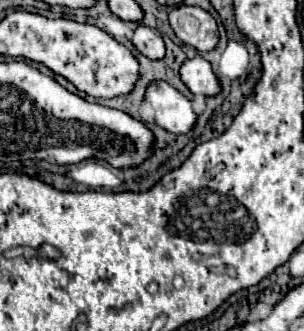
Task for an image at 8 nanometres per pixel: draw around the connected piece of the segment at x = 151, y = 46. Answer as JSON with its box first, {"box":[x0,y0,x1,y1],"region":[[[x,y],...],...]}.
{"box":[131,26,165,60],"region":[[[137,26],[135,32],[133,32],[133,38],[131,38],[133,46],[147,58],[151,60],[159,60],[165,56],[165,44],[163,44],[163,38],[159,32],[155,32],[153,28],[147,28],[147,26]]]}

